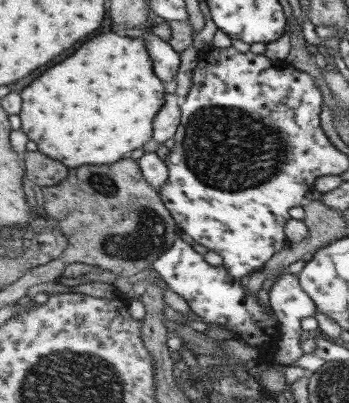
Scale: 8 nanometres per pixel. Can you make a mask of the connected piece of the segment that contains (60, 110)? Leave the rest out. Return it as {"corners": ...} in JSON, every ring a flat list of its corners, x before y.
{"corners":[[112,31,106,32,106,34,100,34,92,40,88,40,82,48,78,48,72,56,68,56,66,60,62,60,60,64,52,66,48,72,44,72,38,80,34,80,30,86,26,86,22,90,22,112,20,112,19,118,22,118,21,130,24,131,32,142,38,144,38,150,58,162,62,162,64,166,70,166,70,168,76,168,76,166,84,166,84,164,112,164,124,156,128,156,128,152,132,150,138,150,142,148,150,138,152,138,152,122,154,122,154,116,158,114,160,106,164,104,164,86,162,82,156,78,154,70,152,70,152,60,150,60,145,43,140,38,126,38,123,33,115,33]]}

